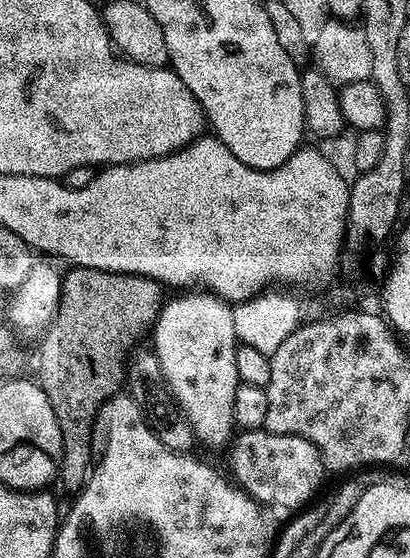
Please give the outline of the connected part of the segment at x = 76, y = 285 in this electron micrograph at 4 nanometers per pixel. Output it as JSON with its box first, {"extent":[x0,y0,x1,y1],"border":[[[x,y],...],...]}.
{"extent":[36,266,164,489],"border":[[[77,266],[69,269],[70,273],[62,276],[62,293],[60,294],[60,302],[58,309],[54,315],[54,320],[50,323],[50,329],[46,331],[45,336],[40,341],[42,353],[38,356],[38,376],[36,382],[44,390],[44,394],[48,394],[48,402],[52,406],[52,410],[56,414],[56,422],[60,422],[60,434],[62,435],[62,467],[60,469],[60,484],[66,488],[81,489],[85,484],[88,475],[88,469],[92,464],[92,456],[90,460],[90,439],[94,436],[94,419],[99,419],[102,407],[113,398],[119,395],[122,384],[122,363],[126,360],[126,351],[134,344],[134,339],[141,332],[149,333],[153,329],[154,323],[158,320],[158,313],[162,311],[164,303],[163,285],[158,281],[150,279],[149,276],[138,276],[134,272],[105,272],[104,270],[96,270],[95,268],[79,268]]]}

